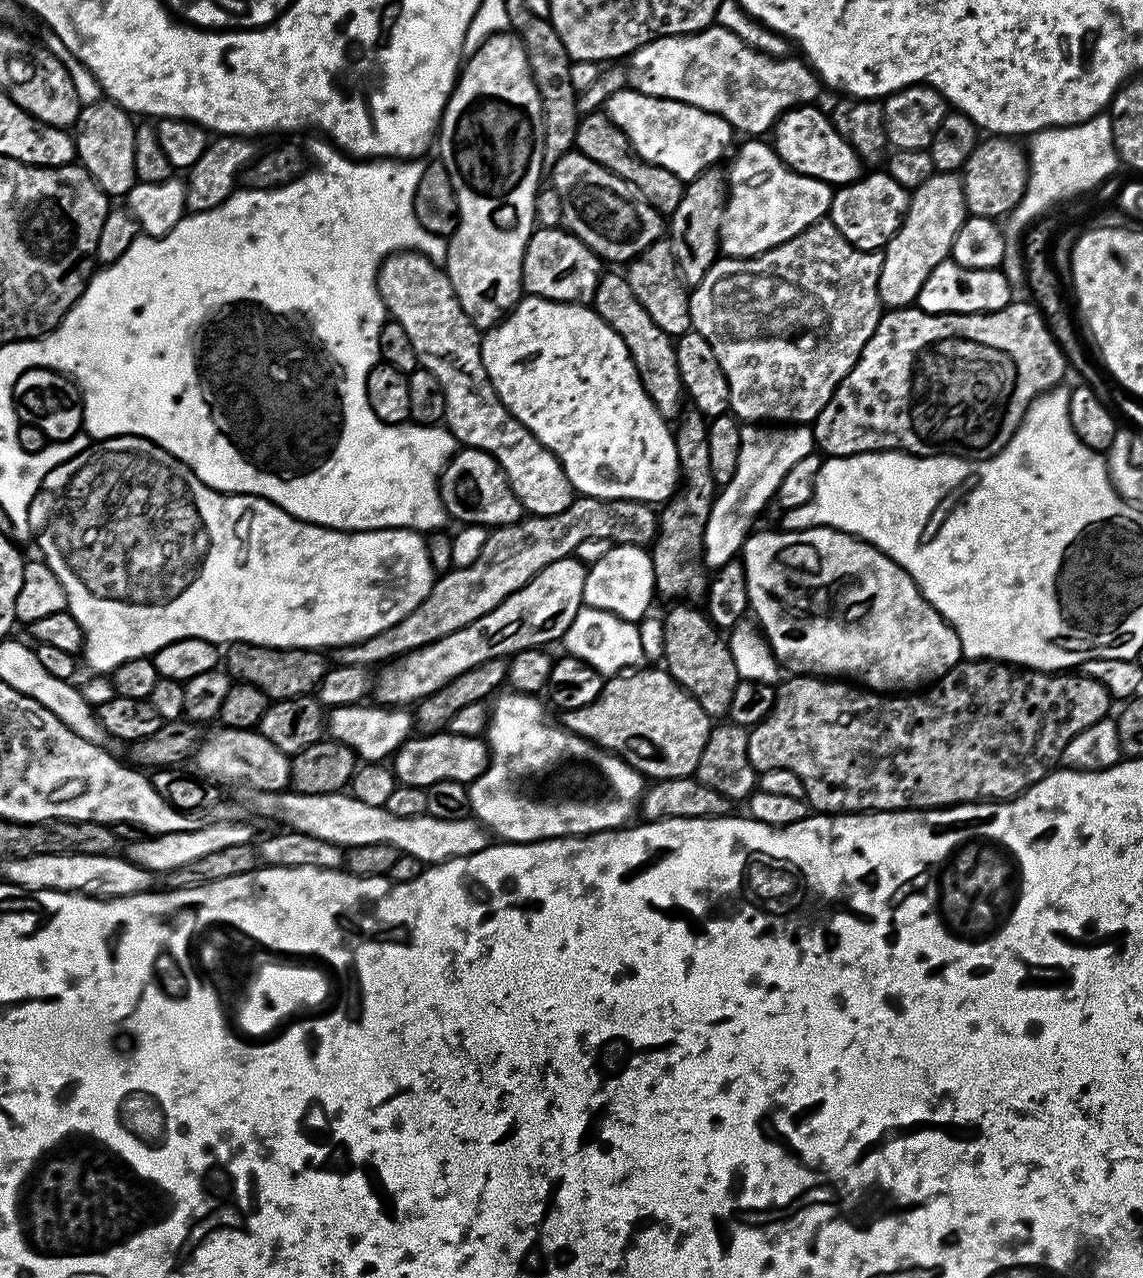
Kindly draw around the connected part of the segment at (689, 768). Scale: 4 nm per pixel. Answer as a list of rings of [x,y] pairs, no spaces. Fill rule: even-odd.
[[[656,666],[649,668],[652,668],[649,672],[636,670],[631,674],[616,674],[605,679],[602,694],[594,702],[590,702],[590,706],[563,713],[563,727],[575,736],[589,740],[597,748],[625,760],[634,771],[653,781],[664,780],[664,748],[678,750],[682,756],[682,768],[686,770],[686,776],[692,776],[698,766],[698,758],[702,758],[708,735],[712,733],[713,717],[708,716],[706,710],[702,710],[700,703],[668,671]]]

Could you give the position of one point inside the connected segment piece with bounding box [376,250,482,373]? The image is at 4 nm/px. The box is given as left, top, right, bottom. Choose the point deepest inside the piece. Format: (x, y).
(419, 293)

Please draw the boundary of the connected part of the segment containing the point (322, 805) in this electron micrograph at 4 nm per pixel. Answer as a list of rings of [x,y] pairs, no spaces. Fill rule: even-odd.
[[[347,791],[332,792],[329,796],[308,796],[306,810],[308,811],[306,832],[312,836],[327,837],[333,844],[339,844],[341,846],[389,844],[390,846],[394,846],[397,852],[405,856],[418,858],[428,866],[443,864],[444,861],[453,860],[459,856],[469,856],[489,847],[490,844],[489,833],[475,819],[443,820],[442,818],[434,818],[430,815],[415,816],[414,818],[398,818],[394,814],[390,814],[387,807],[375,808],[374,806],[366,806],[366,802],[358,802]]]

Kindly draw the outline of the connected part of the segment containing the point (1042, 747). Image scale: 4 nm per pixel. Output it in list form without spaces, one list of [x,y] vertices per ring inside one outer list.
[[[965,659],[954,665],[947,676],[942,676],[935,681],[931,689],[932,696],[926,697],[925,700],[916,696],[920,694],[877,694],[872,690],[851,688],[848,685],[851,683],[848,682],[829,682],[827,679],[817,678],[811,674],[796,674],[791,678],[793,680],[786,681],[784,685],[781,683],[776,688],[776,701],[772,712],[764,720],[770,726],[774,726],[774,736],[782,736],[782,746],[788,746],[788,766],[790,770],[794,770],[794,774],[798,774],[798,778],[802,778],[804,795],[809,805],[820,814],[935,810],[954,804],[971,804],[979,800],[984,802],[1011,800],[1053,771],[1059,765],[1056,763],[1061,763],[1066,746],[1070,746],[1074,734],[1082,734],[1086,726],[1094,726],[1094,722],[1105,719],[1109,715],[1108,707],[1113,707],[1114,704],[1112,695],[1106,690],[1106,686],[1102,686],[1102,682],[1094,682],[1094,678],[1082,676],[1079,671],[1025,670],[1019,666],[1009,666],[999,660]]]

